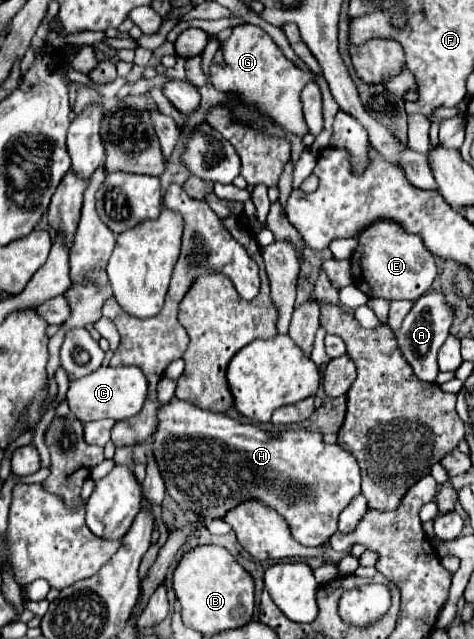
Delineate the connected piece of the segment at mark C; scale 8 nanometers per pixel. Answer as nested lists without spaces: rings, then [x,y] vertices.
[[[134,365],[132,367],[100,367],[98,371],[82,379],[70,381],[66,401],[70,405],[70,411],[84,423],[106,419],[106,417],[114,421],[122,421],[126,417],[134,417],[136,413],[140,413],[148,393],[146,389],[148,389],[146,377]]]

